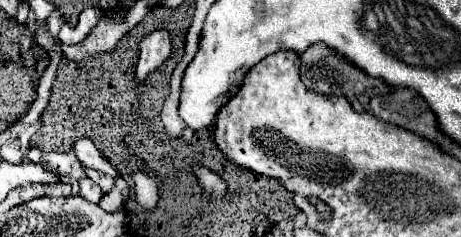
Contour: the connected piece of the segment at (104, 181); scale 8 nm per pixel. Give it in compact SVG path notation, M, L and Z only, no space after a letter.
M85 169L85 173L89 175L91 181L95 181L95 183L103 189L103 193L109 193L109 191L113 189L113 177L109 177L109 175L105 175L105 173L99 173L99 171L95 171L95 169Z

